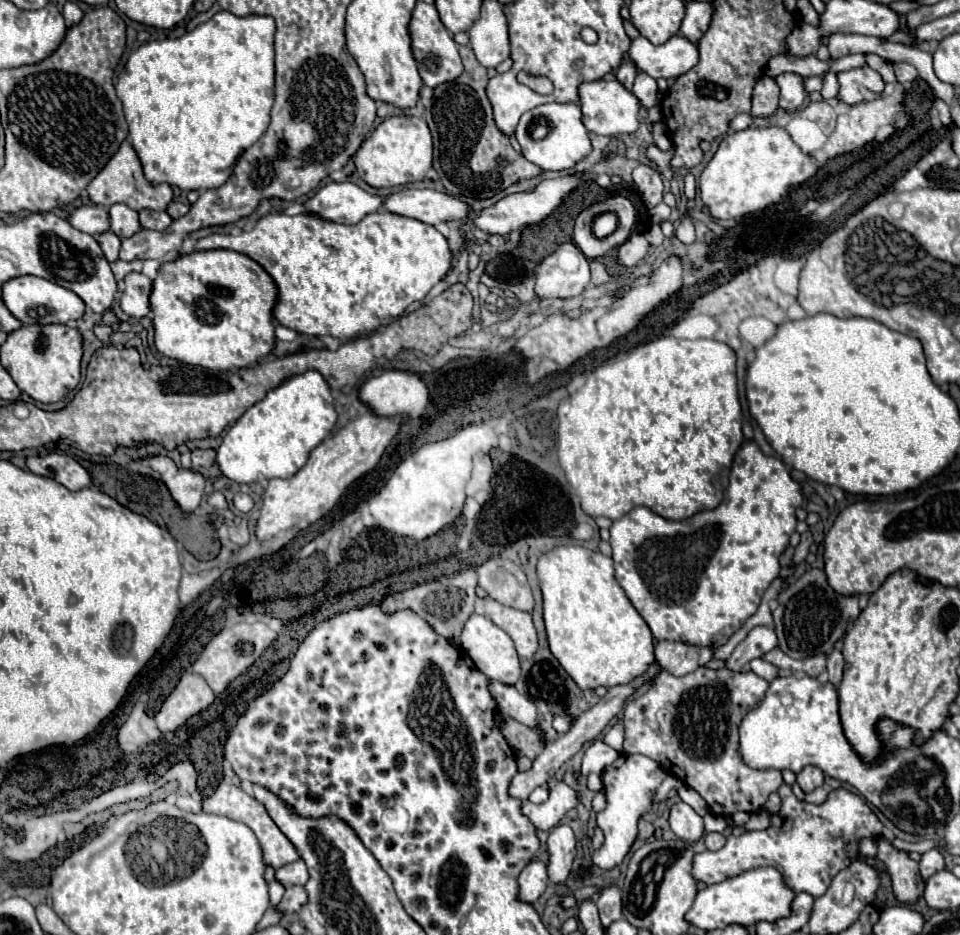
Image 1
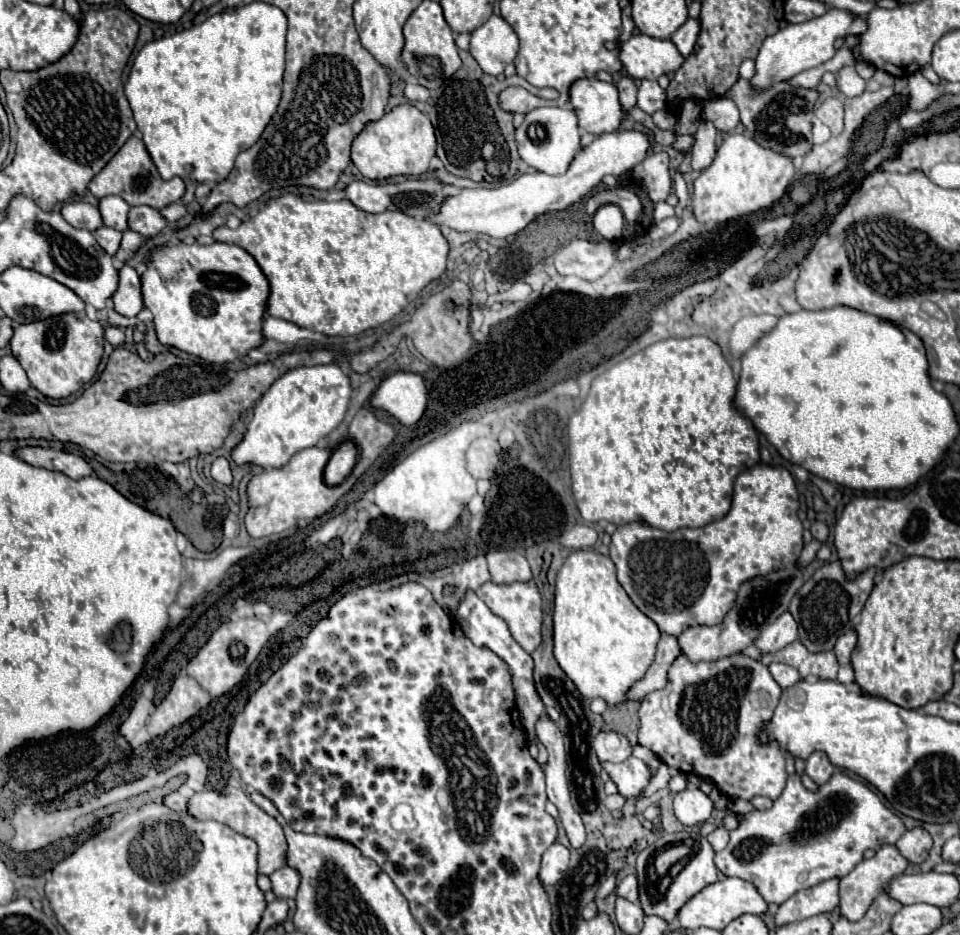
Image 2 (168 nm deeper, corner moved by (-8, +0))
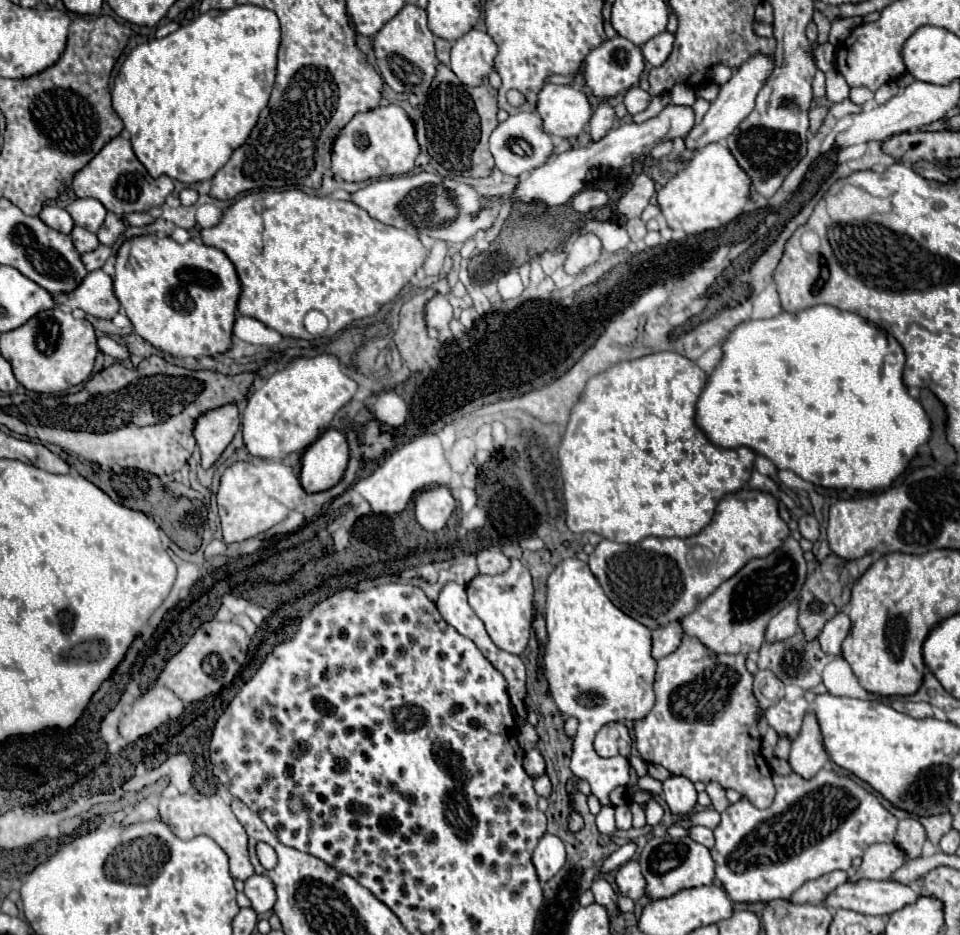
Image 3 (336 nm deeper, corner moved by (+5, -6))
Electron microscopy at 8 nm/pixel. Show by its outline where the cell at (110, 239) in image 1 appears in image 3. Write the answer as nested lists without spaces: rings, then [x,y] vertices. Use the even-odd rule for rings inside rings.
[[[74,226],[72,234],[70,234],[72,242],[74,242],[74,248],[82,254],[82,252],[92,252],[100,242],[96,238],[96,234],[88,232],[86,228],[80,228],[80,226]]]

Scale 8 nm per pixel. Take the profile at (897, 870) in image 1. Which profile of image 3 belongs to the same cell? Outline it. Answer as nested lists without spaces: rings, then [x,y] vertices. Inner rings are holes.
[[[916,818],[900,820],[900,826],[898,826],[894,842],[900,844],[900,848],[908,854],[908,858],[918,858],[920,852],[922,852],[924,842],[926,842],[924,826]]]

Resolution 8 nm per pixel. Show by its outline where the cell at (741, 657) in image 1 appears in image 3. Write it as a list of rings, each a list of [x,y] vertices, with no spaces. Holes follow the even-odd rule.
[[[792,602],[770,620],[766,630],[766,640],[780,642],[794,636],[796,632],[798,632],[798,602]]]

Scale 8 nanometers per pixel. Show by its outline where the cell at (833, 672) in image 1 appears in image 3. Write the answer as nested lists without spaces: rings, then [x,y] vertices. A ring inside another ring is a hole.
[[[838,612],[822,628],[818,642],[826,654],[840,654],[840,644],[848,632],[850,632],[850,618],[848,618],[848,614]]]

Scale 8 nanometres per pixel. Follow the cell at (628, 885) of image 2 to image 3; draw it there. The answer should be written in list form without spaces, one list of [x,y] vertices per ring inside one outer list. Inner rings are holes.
[[[628,860],[626,864],[622,864],[618,868],[616,882],[618,882],[618,886],[620,886],[620,890],[622,890],[624,896],[628,896],[632,900],[638,900],[640,896],[644,896],[646,880],[644,880],[644,876],[642,876],[636,860]]]

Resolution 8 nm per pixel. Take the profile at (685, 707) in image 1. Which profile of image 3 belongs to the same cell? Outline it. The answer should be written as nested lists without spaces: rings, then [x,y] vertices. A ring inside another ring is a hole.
[[[684,636],[682,644],[670,654],[664,656],[662,660],[658,660],[658,672],[656,672],[656,682],[654,682],[654,692],[656,692],[656,704],[650,710],[650,714],[644,720],[636,720],[634,724],[634,732],[636,732],[636,748],[642,756],[642,760],[646,762],[654,762],[654,764],[662,764],[666,770],[670,770],[672,774],[682,774],[686,778],[690,778],[692,782],[702,780],[704,784],[708,782],[718,782],[722,788],[732,788],[736,792],[740,792],[742,796],[748,796],[748,800],[756,806],[756,808],[768,808],[774,800],[774,784],[772,784],[772,770],[766,764],[766,760],[762,758],[760,752],[760,730],[758,730],[758,704],[754,700],[752,694],[752,674],[746,670],[746,654],[716,654],[710,652],[710,648],[706,648],[704,644],[698,644],[698,640],[694,640],[694,636]]]

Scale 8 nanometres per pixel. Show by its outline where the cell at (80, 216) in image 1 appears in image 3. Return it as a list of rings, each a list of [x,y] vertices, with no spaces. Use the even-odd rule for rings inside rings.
[[[44,206],[42,212],[38,214],[38,218],[44,224],[48,224],[50,228],[54,228],[62,234],[70,234],[72,228],[74,228],[74,222],[72,222],[70,214],[64,208],[58,208],[58,206]]]

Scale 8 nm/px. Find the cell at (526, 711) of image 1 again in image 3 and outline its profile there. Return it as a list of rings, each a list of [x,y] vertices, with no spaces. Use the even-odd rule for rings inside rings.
[[[546,774],[534,780],[534,790],[536,790],[536,794],[538,794],[538,796],[544,796],[544,798],[548,798],[548,796],[550,796],[552,786],[550,786],[550,780],[548,780],[548,776],[546,776]]]

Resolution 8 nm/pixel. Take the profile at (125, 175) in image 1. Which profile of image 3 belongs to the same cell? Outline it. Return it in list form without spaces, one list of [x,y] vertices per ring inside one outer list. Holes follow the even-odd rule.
[[[116,136],[90,160],[90,164],[76,172],[72,188],[78,198],[96,198],[106,206],[106,210],[124,216],[130,212],[146,212],[154,206],[164,204],[166,196],[174,190],[174,184],[168,176],[152,178],[140,164],[140,160],[134,156],[130,140]]]

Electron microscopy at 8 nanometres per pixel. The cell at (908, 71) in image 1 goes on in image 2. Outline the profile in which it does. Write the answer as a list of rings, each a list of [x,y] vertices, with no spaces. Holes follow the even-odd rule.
[[[921,72],[909,74],[909,108],[911,110],[925,110],[933,100],[943,94],[943,86],[929,84]]]

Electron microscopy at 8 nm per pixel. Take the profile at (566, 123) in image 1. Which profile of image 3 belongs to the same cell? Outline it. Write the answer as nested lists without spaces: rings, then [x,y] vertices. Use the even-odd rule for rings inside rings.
[[[518,112],[508,116],[508,120],[500,122],[490,134],[490,152],[494,156],[496,168],[508,176],[520,176],[522,172],[530,172],[542,166],[554,152],[552,138],[542,130],[542,122],[534,112]]]

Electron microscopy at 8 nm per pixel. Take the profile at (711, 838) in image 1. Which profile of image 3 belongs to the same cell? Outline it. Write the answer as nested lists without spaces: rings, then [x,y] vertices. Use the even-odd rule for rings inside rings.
[[[692,826],[688,828],[688,836],[700,844],[704,844],[706,848],[712,848],[714,846],[714,834],[710,828],[706,826]]]

